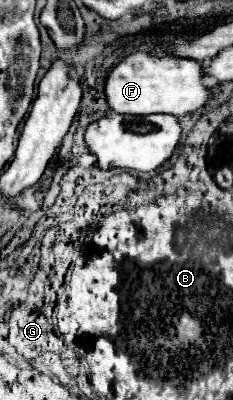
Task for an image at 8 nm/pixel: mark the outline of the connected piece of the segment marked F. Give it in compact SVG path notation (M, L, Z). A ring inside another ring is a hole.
M135 52L115 64L105 80L105 102L115 114L173 114L185 116L207 104L209 80L203 78L201 64L187 58L151 58L145 52Z

